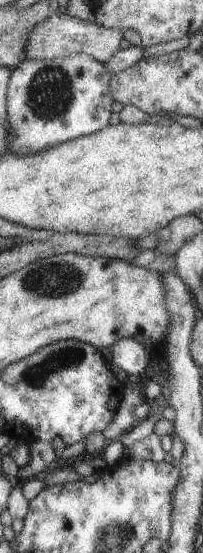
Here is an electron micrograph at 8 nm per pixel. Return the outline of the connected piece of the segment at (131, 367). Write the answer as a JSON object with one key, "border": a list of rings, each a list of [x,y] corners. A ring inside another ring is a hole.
{"border":[[[129,337],[118,340],[107,351],[111,367],[117,366],[130,379],[142,378],[151,357],[151,353],[142,344]]]}

